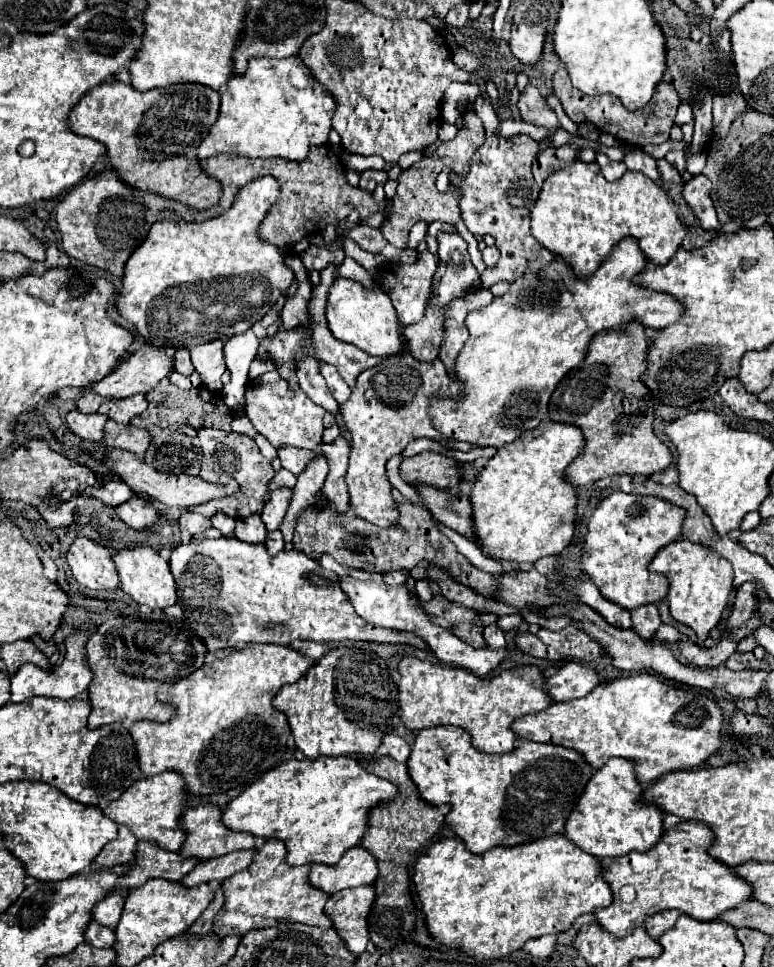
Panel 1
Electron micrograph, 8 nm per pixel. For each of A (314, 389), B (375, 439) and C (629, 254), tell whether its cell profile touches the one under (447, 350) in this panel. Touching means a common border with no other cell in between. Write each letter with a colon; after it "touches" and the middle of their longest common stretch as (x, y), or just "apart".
A: apart
B: touches (446, 370)
C: touches (469, 335)

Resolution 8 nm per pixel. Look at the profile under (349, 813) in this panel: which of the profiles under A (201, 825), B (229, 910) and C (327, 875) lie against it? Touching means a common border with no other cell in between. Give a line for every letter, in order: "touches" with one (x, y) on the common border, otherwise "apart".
A: touches (235, 830)
B: touches (287, 851)
C: touches (339, 858)

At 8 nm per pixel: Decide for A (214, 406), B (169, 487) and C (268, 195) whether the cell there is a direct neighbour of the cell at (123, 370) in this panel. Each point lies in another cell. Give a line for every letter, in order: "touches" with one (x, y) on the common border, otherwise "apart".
A: touches (156, 383)
B: apart
C: touches (159, 346)

